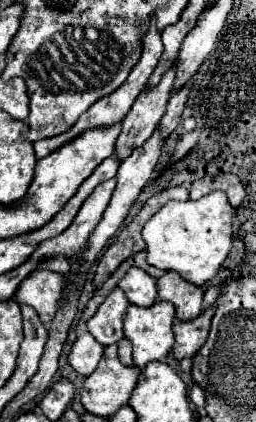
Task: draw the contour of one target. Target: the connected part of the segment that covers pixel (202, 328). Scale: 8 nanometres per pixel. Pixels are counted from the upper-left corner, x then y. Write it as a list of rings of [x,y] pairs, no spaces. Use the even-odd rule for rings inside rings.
[[[209,307],[203,315],[199,315],[197,319],[191,321],[175,321],[173,325],[173,335],[175,335],[175,345],[171,349],[171,355],[181,361],[185,357],[193,357],[199,347],[205,343],[207,335],[209,335],[209,323],[213,317],[215,307]]]

